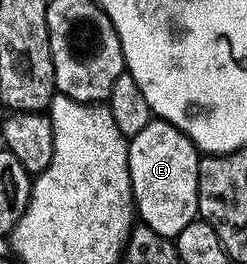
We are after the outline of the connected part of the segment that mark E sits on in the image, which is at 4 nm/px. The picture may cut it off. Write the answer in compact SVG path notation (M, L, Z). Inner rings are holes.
M157 117L151 118L140 133L129 136L128 142L128 173L137 218L160 237L177 240L181 231L198 218L200 152L176 125Z

